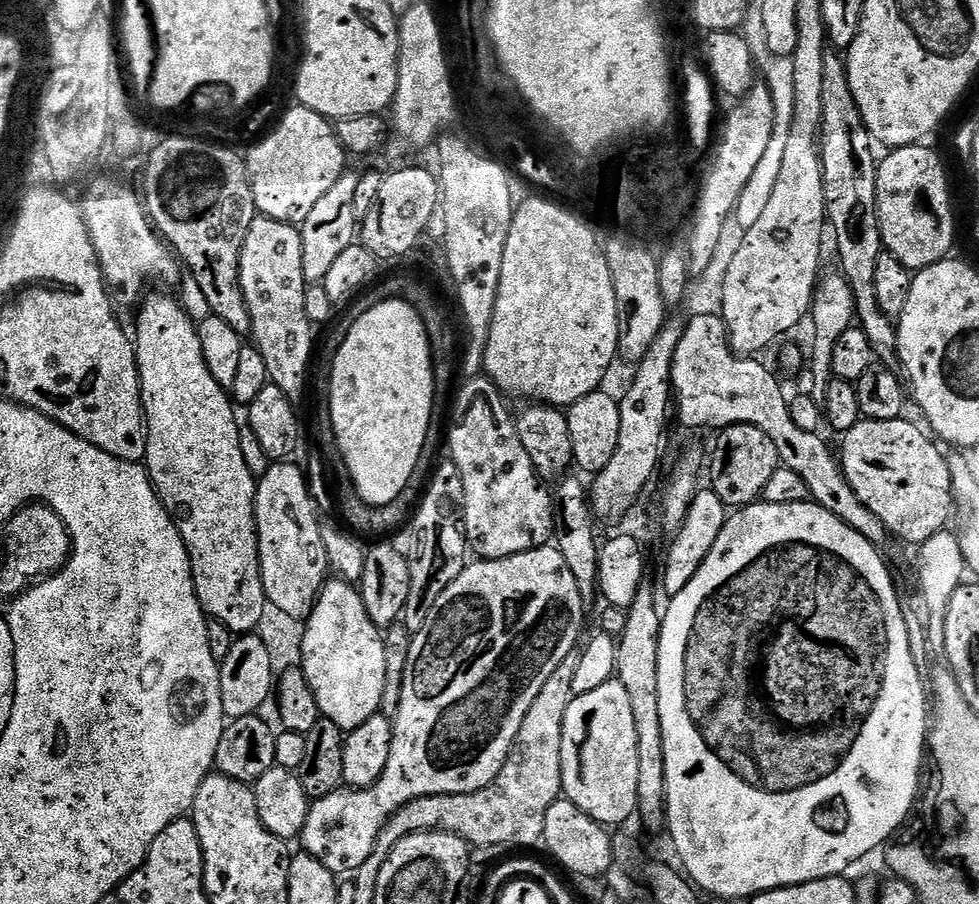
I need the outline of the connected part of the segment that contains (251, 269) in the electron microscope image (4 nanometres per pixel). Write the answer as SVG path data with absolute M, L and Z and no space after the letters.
M257 215L256 221L250 226L250 234L246 234L246 242L242 242L242 254L240 255L240 285L242 286L242 294L246 298L246 310L250 310L250 322L252 330L251 339L254 338L254 346L262 354L262 359L266 361L266 374L269 381L278 386L278 390L282 390L282 394L286 394L286 398L290 398L294 402L300 402L304 396L304 387L308 384L308 367L312 364L312 332L314 325L310 322L310 318L306 318L306 294L304 275L302 274L302 238L297 225L287 224L286 222L278 222L269 216Z

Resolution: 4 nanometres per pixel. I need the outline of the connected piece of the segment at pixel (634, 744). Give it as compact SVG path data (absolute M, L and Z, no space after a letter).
M613 678L596 690L581 696L573 695L570 706L566 710L566 718L562 722L562 792L578 810L582 810L590 818L594 818L599 824L605 826L624 826L631 816L638 812L640 799L638 798L638 726L634 726L634 710L630 707L630 694L626 694L626 686L622 686L619 678Z

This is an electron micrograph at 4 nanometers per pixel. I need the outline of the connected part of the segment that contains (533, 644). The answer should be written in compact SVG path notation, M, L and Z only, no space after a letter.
M555 546L526 550L510 558L473 559L462 570L462 574L458 574L458 578L454 578L454 582L450 582L450 586L442 590L442 595L439 596L438 602L434 602L434 610L430 610L422 630L412 636L410 658L406 662L402 682L402 694L398 702L398 710L392 720L390 762L386 762L386 770L382 770L382 778L378 778L378 782L374 782L369 788L341 786L320 800L312 800L302 833L303 851L307 855L318 858L318 862L322 862L322 866L326 866L326 870L330 870L333 874L341 874L340 872L355 874L358 866L362 866L362 862L370 858L370 850L374 850L374 842L384 823L402 806L406 806L412 800L434 794L470 794L493 784L498 778L498 770L502 770L513 744L516 743L516 735L526 718L529 706L534 702L534 698L538 698L538 690L546 686L546 678L550 678L550 674L558 670L562 658L566 658L566 654L577 651L576 643L579 642L580 631L584 628L584 612L586 612L586 606L582 602L578 582L574 582L574 574L570 574L570 566L566 566L566 558L562 558L562 554Z

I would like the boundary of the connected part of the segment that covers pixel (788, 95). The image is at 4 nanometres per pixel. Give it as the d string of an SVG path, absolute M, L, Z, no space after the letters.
M754 26L749 32L746 32L746 39L750 46L751 58L759 70L763 83L770 90L771 102L774 106L773 128L769 144L766 146L765 153L762 154L761 161L758 162L757 169L754 170L750 180L746 182L746 187L739 196L739 203L735 211L743 218L750 219L744 220L744 225L749 227L751 221L757 220L759 215L766 210L766 205L770 202L770 197L774 192L775 183L778 182L779 171L782 170L783 152L786 150L787 141L790 138L790 126L793 125L794 64L791 56L778 56L768 50L768 42L762 27Z

